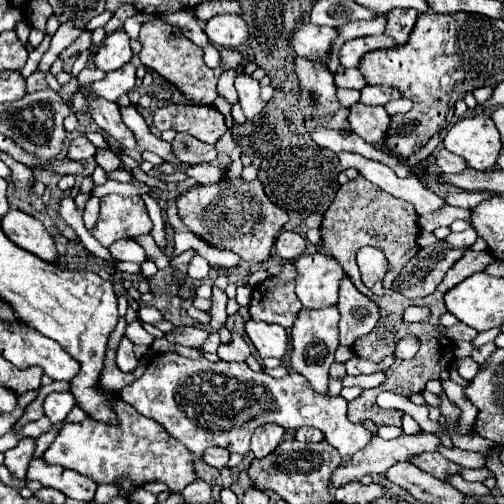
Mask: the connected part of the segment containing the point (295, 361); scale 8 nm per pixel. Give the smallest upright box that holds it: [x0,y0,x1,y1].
[292,305,340,395]

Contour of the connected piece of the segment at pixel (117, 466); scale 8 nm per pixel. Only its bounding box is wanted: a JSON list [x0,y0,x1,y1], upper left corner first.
[42,399,196,493]

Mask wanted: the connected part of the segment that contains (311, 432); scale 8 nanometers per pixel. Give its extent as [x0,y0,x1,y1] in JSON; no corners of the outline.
[296,427,324,441]

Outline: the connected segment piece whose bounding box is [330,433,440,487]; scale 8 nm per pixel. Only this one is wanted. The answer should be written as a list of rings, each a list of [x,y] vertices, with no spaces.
[[[420,433],[420,435],[400,435],[396,439],[382,439],[380,435],[372,435],[370,443],[360,449],[346,465],[340,465],[338,471],[334,471],[334,477],[330,479],[330,483],[334,487],[340,487],[348,481],[360,481],[360,477],[364,475],[374,475],[374,473],[386,473],[394,463],[400,461],[410,461],[414,455],[426,453],[426,451],[436,451],[440,445],[440,437],[434,433]]]

